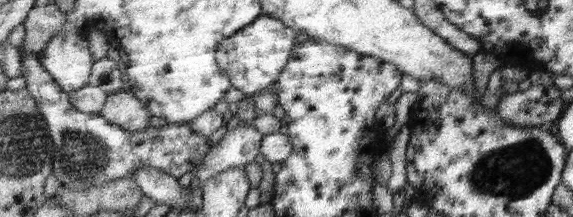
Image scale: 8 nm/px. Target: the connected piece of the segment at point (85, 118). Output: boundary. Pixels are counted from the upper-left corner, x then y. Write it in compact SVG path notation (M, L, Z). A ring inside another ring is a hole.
M21 45L20 56L22 56L22 66L24 66L22 76L26 78L25 88L37 101L37 107L49 127L50 137L53 138L53 175L58 178L62 188L74 192L98 188L100 185L106 184L107 181L130 178L141 168L153 168L169 174L171 177L180 178L200 166L207 157L206 153L210 152L212 145L208 142L208 138L204 134L194 132L194 129L190 128L190 122L170 123L164 126L150 126L142 131L130 131L106 121L98 114L82 113L70 103L69 93L52 79L36 55L24 51Z

